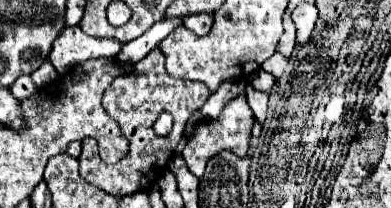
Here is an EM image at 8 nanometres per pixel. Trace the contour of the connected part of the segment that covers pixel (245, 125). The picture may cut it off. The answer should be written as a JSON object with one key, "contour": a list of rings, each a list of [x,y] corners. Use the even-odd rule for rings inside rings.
{"contour":[[[234,98],[232,102],[226,104],[226,108],[222,110],[222,114],[218,118],[208,118],[204,122],[198,124],[196,128],[196,134],[192,140],[188,140],[186,148],[182,150],[182,158],[186,160],[190,172],[198,178],[202,178],[204,174],[204,168],[206,168],[206,158],[212,158],[214,154],[222,152],[222,150],[232,150],[236,152],[238,156],[244,156],[248,152],[248,138],[250,138],[250,130],[252,130],[252,120],[254,120],[254,114],[246,102],[246,98]]]}

